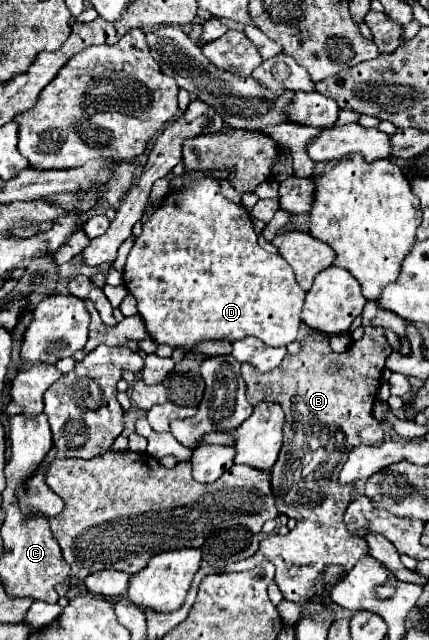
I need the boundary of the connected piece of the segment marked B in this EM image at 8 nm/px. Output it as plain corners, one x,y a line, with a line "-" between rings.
366,326
364,336
358,342
352,342
348,346
348,350
342,354
336,354
330,350
328,336
324,336
324,332
312,332
306,338
306,342
302,344
300,354
286,356
282,366
272,372
256,372
256,368
252,368
252,364
242,366
242,378
246,380
246,388
248,388
246,390
248,402
252,406
256,406
262,400
274,400
286,412
284,446
280,450
276,464
272,466
270,478
272,478
272,490
274,490
278,512
296,518
298,524
286,535
269,534
266,536
260,542
258,552
252,558
234,564
232,570
252,570
254,566
258,566
264,560
272,562
278,570
278,586
282,588
284,598
292,600
300,608
304,608
306,602
316,594
316,590
324,586
324,580
326,580
324,572
328,566
336,564
336,566
342,566
344,572
350,572
362,556
368,556
368,542
364,538
356,538
356,536
348,534
348,530
344,528
342,516
350,504
350,490
342,490
336,484
336,478
352,448
362,446
362,444
374,446
374,444
382,442
382,438
384,438
382,426
374,418
372,408
374,408
376,394
380,388
384,360
390,352
392,352
392,348
384,336
384,328

